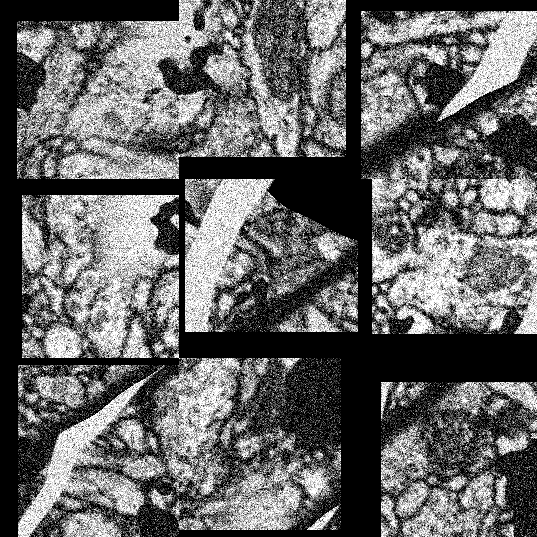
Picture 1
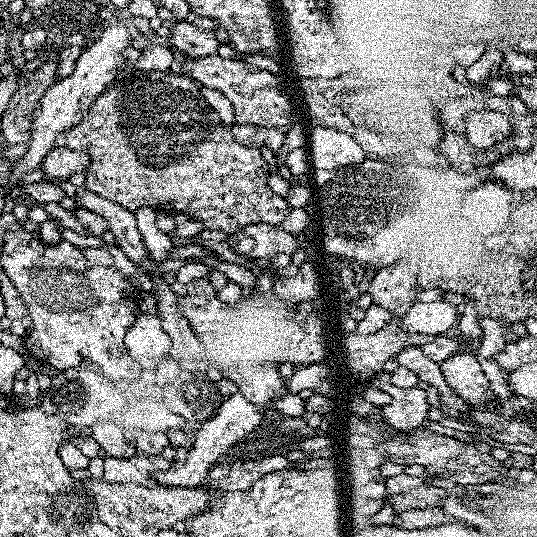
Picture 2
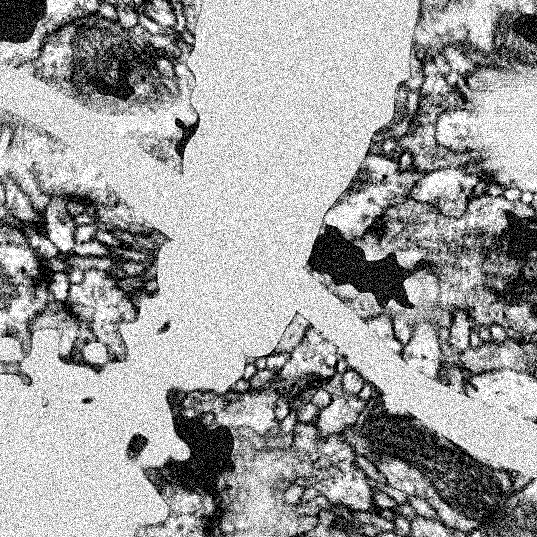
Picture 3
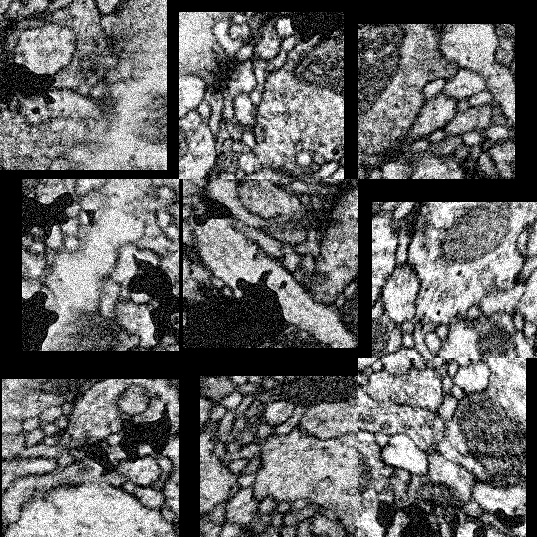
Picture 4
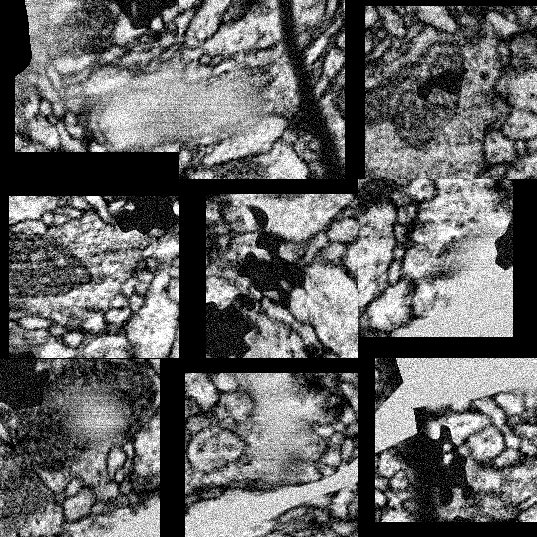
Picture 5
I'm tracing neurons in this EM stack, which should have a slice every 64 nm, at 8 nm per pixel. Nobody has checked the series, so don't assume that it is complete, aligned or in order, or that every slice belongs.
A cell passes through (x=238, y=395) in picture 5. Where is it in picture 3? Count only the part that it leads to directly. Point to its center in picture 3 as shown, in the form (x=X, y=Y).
(x=307, y=413)

